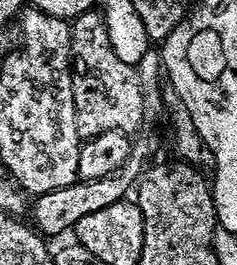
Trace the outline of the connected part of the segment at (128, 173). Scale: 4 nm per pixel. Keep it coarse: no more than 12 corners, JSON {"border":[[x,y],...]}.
{"border":[[136,146],[109,177],[79,179],[38,196],[34,226],[63,235],[138,184],[147,151]]}

